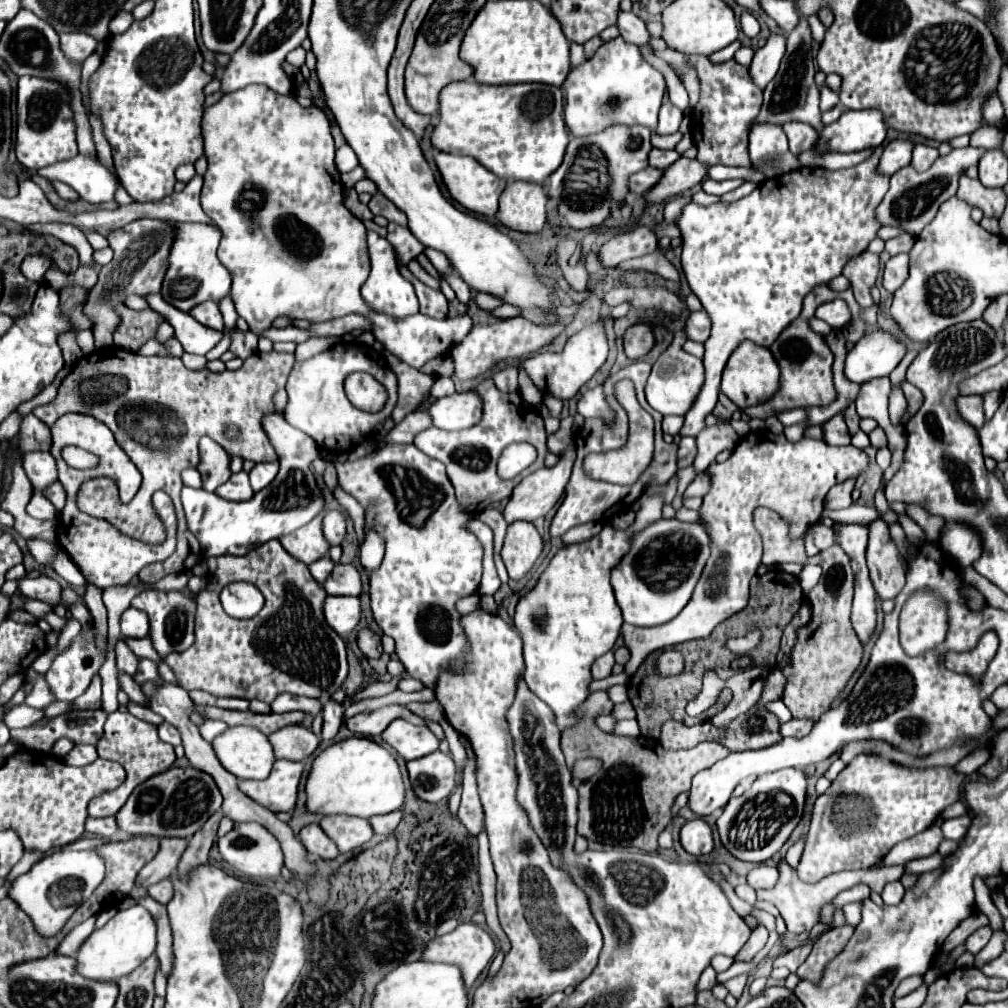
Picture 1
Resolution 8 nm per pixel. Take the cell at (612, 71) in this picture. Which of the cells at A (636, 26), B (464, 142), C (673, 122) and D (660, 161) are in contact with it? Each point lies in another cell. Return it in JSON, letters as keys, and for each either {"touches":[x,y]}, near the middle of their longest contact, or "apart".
{"A":{"touches":[628,41]},"B":{"touches":[563,112]},"C":{"touches":[657,124]},"D":{"touches":[662,148]}}

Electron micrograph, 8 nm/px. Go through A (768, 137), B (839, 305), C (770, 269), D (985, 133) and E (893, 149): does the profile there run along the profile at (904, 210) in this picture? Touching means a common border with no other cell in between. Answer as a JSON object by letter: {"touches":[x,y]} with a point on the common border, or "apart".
{"A":"apart","B":"apart","C":{"touches":[880,203]},"D":{"touches":[978,147]},"E":{"touches":[899,169]}}

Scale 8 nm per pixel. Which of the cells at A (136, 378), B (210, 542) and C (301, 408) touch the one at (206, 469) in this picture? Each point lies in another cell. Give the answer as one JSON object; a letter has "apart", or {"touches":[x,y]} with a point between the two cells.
{"A":{"touches":[216,442]},"B":{"touches":[207,490]},"C":"apart"}

